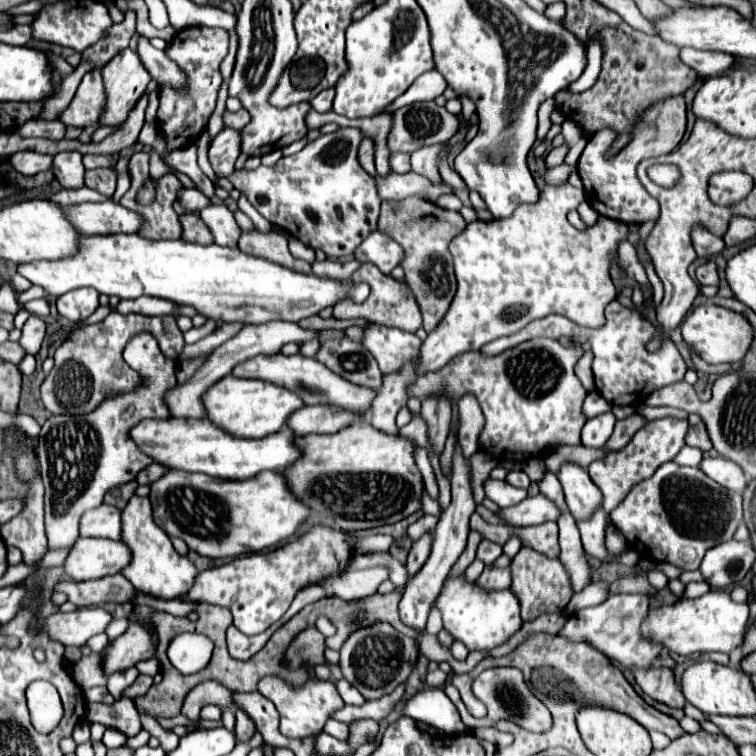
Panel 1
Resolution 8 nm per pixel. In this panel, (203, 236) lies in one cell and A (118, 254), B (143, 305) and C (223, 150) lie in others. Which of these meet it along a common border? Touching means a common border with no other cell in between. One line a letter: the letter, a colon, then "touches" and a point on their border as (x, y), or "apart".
A: touches (195, 242)
B: apart
C: apart

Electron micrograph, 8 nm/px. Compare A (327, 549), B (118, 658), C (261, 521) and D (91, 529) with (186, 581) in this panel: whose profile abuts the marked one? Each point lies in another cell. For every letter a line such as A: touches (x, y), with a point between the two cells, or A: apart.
A: touches (192, 586)
B: apart
C: touches (155, 520)
D: touches (122, 525)

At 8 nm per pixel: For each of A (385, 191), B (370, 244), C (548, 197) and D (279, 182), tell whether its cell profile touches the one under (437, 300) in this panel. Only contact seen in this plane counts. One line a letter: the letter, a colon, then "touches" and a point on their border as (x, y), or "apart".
A: touches (398, 200)
B: touches (396, 241)
C: touches (455, 278)
D: touches (380, 213)

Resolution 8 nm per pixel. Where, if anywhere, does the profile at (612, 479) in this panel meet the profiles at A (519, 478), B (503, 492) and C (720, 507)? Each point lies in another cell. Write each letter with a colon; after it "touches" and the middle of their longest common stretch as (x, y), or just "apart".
A: apart
B: apart
C: touches (643, 479)

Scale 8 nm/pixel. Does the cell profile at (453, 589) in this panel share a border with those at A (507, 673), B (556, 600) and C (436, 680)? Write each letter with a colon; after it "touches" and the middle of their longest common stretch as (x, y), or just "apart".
A: apart
B: touches (519, 602)
C: apart

